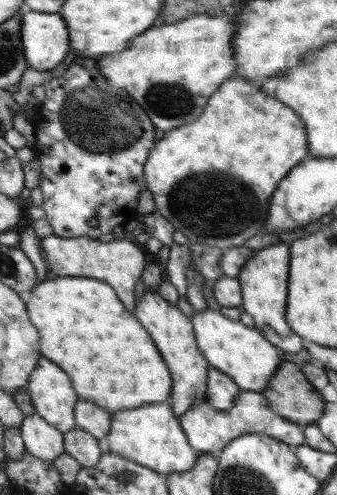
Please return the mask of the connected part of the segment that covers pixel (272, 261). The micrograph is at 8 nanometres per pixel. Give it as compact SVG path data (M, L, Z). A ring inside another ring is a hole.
M280 241L277 245L257 250L236 279L241 285L243 308L255 322L253 328L281 352L296 353L302 349L303 338L295 334L286 321L289 266L290 245Z

